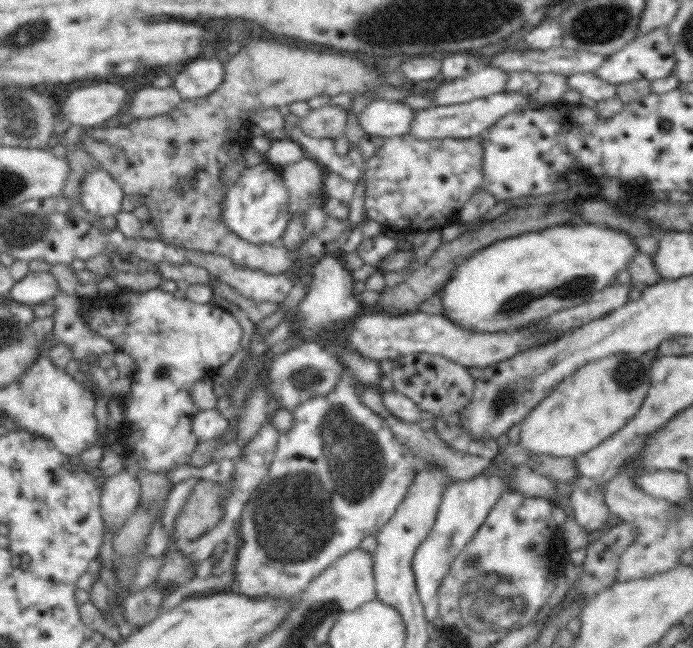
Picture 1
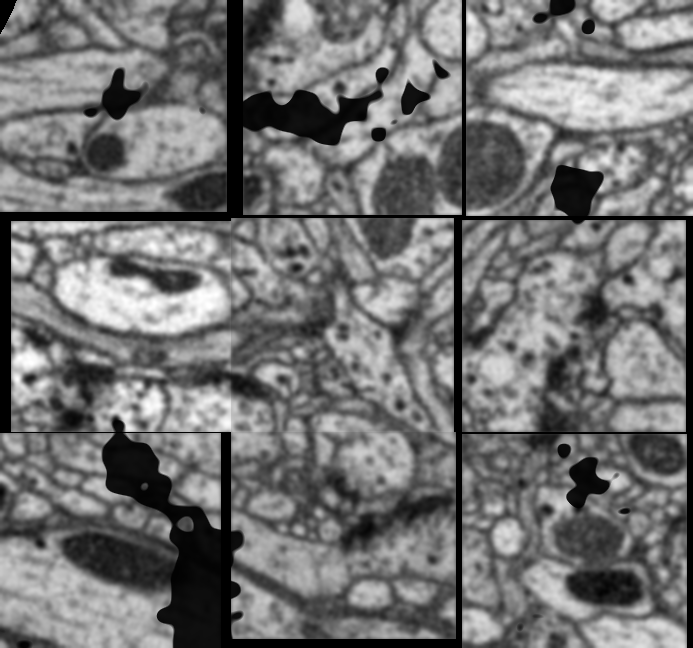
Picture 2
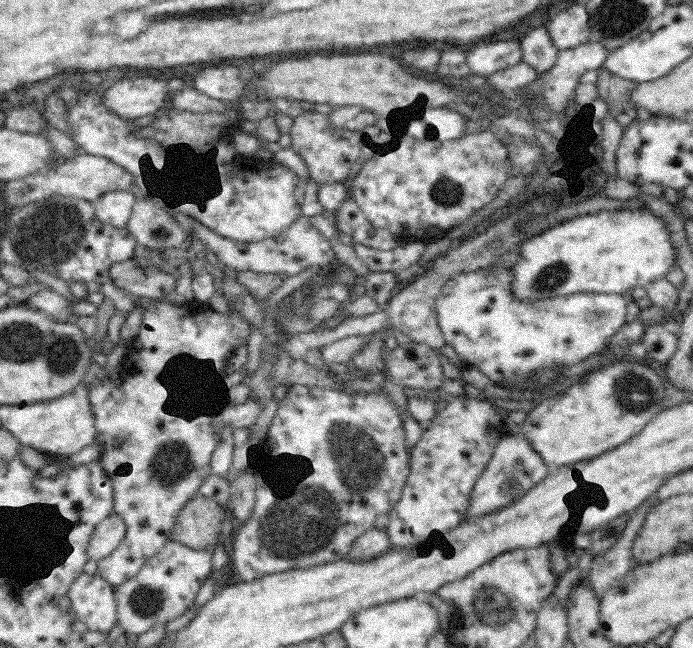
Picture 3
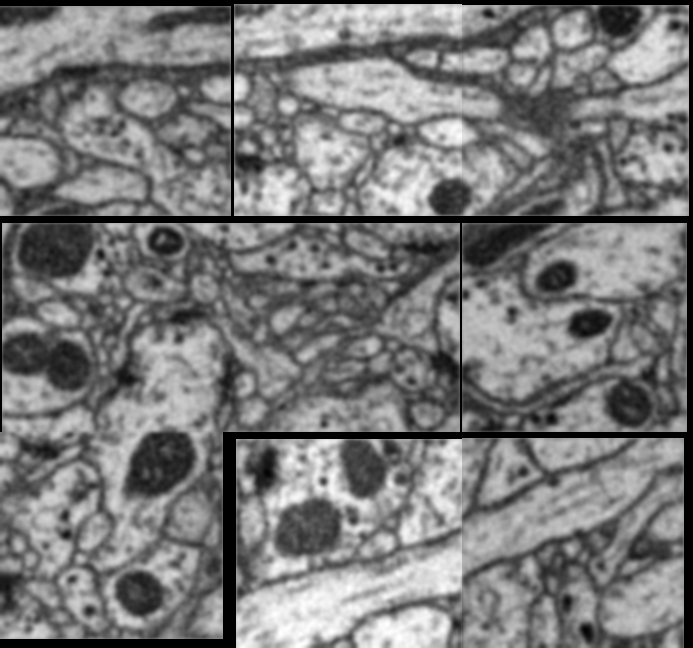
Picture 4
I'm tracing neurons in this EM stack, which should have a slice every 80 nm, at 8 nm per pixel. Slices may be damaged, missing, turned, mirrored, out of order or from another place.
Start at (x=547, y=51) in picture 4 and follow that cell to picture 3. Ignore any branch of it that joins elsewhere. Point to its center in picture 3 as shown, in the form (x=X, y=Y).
(x=537, y=49)

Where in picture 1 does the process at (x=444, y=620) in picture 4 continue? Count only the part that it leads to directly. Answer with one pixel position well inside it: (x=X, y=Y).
(x=375, y=634)

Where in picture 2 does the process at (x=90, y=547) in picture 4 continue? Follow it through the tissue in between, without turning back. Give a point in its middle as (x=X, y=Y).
(x=625, y=242)

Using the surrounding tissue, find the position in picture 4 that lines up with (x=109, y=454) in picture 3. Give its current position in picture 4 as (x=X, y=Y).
(x=101, y=444)

